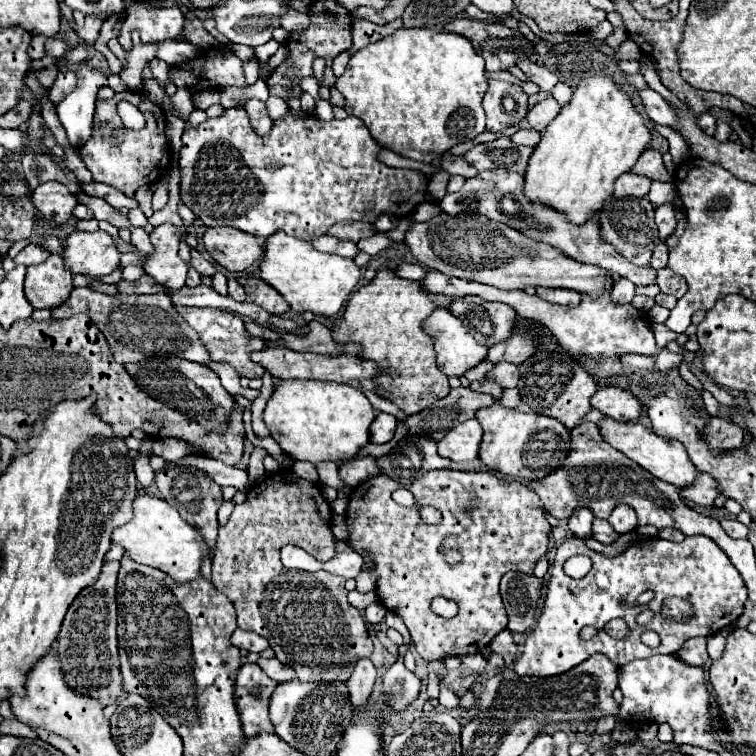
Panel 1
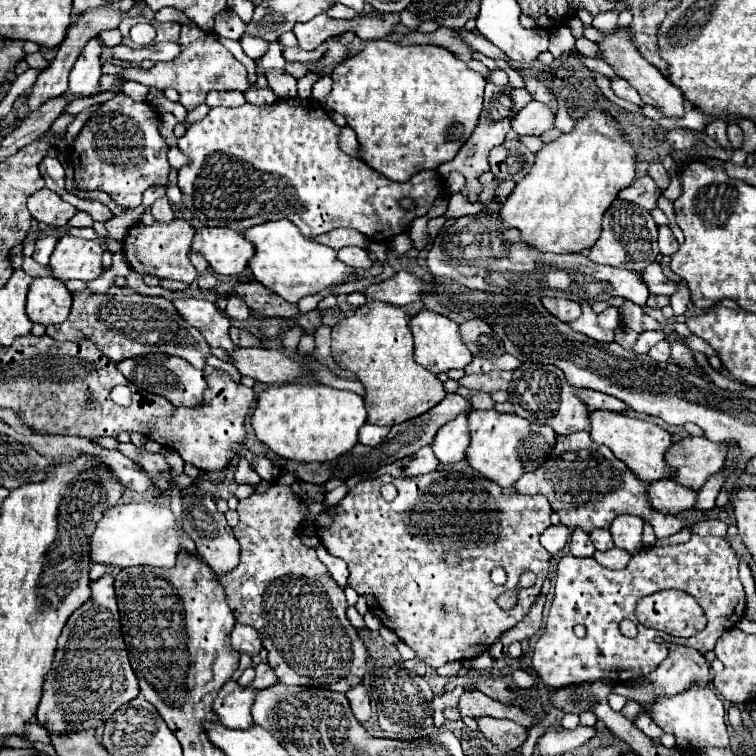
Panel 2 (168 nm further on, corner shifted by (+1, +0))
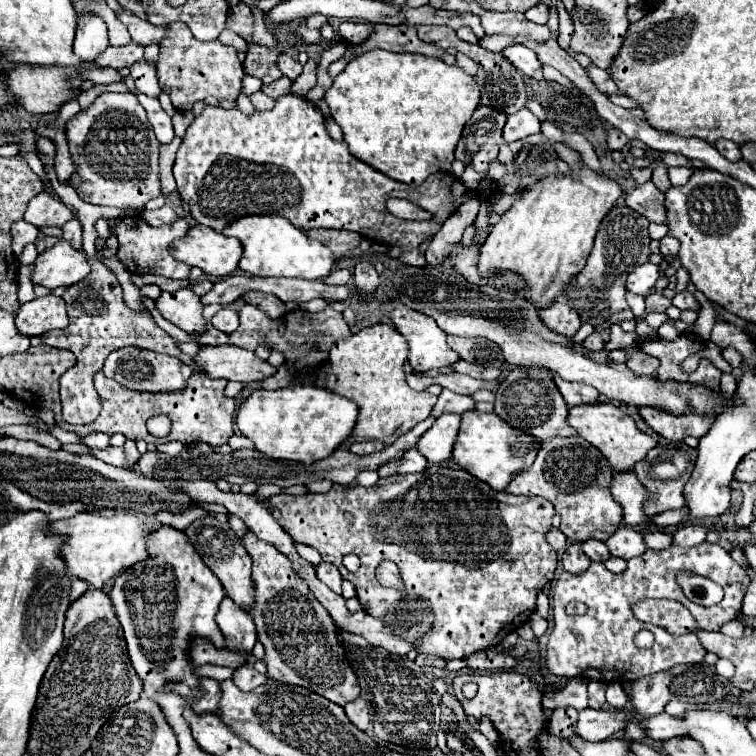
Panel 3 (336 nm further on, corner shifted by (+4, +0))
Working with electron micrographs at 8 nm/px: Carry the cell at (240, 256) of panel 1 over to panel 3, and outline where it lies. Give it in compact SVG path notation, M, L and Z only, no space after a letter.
M199 223L191 225L191 229L187 231L185 237L173 241L169 251L177 261L181 261L189 267L199 267L199 269L203 269L203 273L215 275L215 277L231 275L237 269L237 263L243 255L243 247L235 237L225 237L223 233L217 233L217 231L213 231L205 225L199 225Z

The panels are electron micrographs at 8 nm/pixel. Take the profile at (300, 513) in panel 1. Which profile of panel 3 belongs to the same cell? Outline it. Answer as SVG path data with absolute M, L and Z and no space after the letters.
M251 531L241 539L253 559L255 605L247 609L257 625L257 637L265 645L265 663L271 679L305 687L325 699L347 705L357 699L361 687L345 659L345 651L327 609L307 591L307 583L291 571L291 563L269 543L263 543Z

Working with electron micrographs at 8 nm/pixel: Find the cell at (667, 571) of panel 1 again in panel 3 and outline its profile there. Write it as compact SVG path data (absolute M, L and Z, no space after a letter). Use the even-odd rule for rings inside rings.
M701 543L697 547L691 547L687 551L677 551L677 553L673 553L673 549L671 551L667 549L663 553L657 553L657 551L647 549L643 555L639 555L635 559L629 559L629 567L621 575L615 575L615 573L607 571L603 563L591 563L591 567L583 575L567 575L563 571L561 577L559 577L559 581L557 581L557 585L555 585L555 589L553 589L553 619L555 619L555 629L549 635L547 667L549 667L551 673L561 675L561 677L579 677L581 675L585 679L597 679L597 681L613 681L615 679L617 683L629 683L629 681L635 681L635 679L641 679L641 677L647 677L647 675L653 675L653 673L659 673L659 671L667 671L673 665L679 665L679 663L687 663L687 665L701 663L703 657L705 657L705 649L701 647L701 643L695 637L695 633L675 637L675 635L667 633L663 627L641 623L641 621L635 619L635 615L631 611L631 605L635 605L635 601L639 601L639 599L677 599L679 603L683 603L693 613L693 617L695 617L695 621L697 621L697 625L701 629L705 629L705 631L719 631L719 627L723 623L731 621L741 611L743 595L745 595L749 583L751 583L751 579L749 579L747 571L743 567L739 567L733 561L733 557L729 555L729 551L725 551L717 543L715 545ZM677 571L693 571L697 575L705 575L711 581L719 583L725 589L723 601L717 603L717 605L711 605L711 607L703 607L703 605L691 603L683 595L683 589L675 581L675 573ZM571 601L585 603L587 605L587 611L583 615L567 615L565 609L567 609L567 603L571 603ZM641 629L649 629L655 635L653 647L639 649L633 643L635 633L641 631Z

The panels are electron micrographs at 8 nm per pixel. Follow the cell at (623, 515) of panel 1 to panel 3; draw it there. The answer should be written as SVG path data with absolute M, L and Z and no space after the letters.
M621 525L619 531L615 531L605 543L613 557L621 557L625 561L629 561L637 555L643 555L647 549L647 545L643 541L643 533L631 529L631 527L625 527L625 525Z

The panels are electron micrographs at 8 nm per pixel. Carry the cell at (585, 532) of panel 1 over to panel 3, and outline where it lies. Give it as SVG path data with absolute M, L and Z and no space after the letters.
M571 543L565 553L561 555L561 563L563 563L563 569L571 575L581 575L583 571L587 571L587 567L591 565L591 561L583 555L581 551L581 545L579 543Z

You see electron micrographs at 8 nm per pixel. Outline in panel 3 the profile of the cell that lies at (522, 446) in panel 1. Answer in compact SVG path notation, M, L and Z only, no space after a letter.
M473 409L461 415L461 429L455 439L451 459L467 473L491 485L495 491L505 491L509 481L535 461L537 451L539 439L533 439L533 435L507 427L507 423L503 423L503 419L495 413L481 413Z

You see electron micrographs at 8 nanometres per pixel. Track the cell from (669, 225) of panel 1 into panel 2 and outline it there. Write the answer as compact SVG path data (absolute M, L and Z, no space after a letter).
M668 225L658 227L658 245L660 245L662 255L674 255L678 251L678 241Z

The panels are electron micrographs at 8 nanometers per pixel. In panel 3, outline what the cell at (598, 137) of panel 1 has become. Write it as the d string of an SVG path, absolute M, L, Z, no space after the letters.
M589 167L573 169L571 177L545 177L541 183L527 187L523 191L523 199L515 201L513 207L501 215L501 219L493 225L487 241L483 243L477 265L479 275L487 279L487 277L499 277L499 271L501 273L515 271L525 281L521 295L529 299L537 309L549 307L575 279L575 275L585 267L585 259L591 253L597 229L619 197L621 197L619 183L595 175Z

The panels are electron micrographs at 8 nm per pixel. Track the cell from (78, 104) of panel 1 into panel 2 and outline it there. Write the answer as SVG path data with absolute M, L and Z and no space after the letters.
M90 39L70 71L70 93L74 97L94 97L100 89L100 39Z

